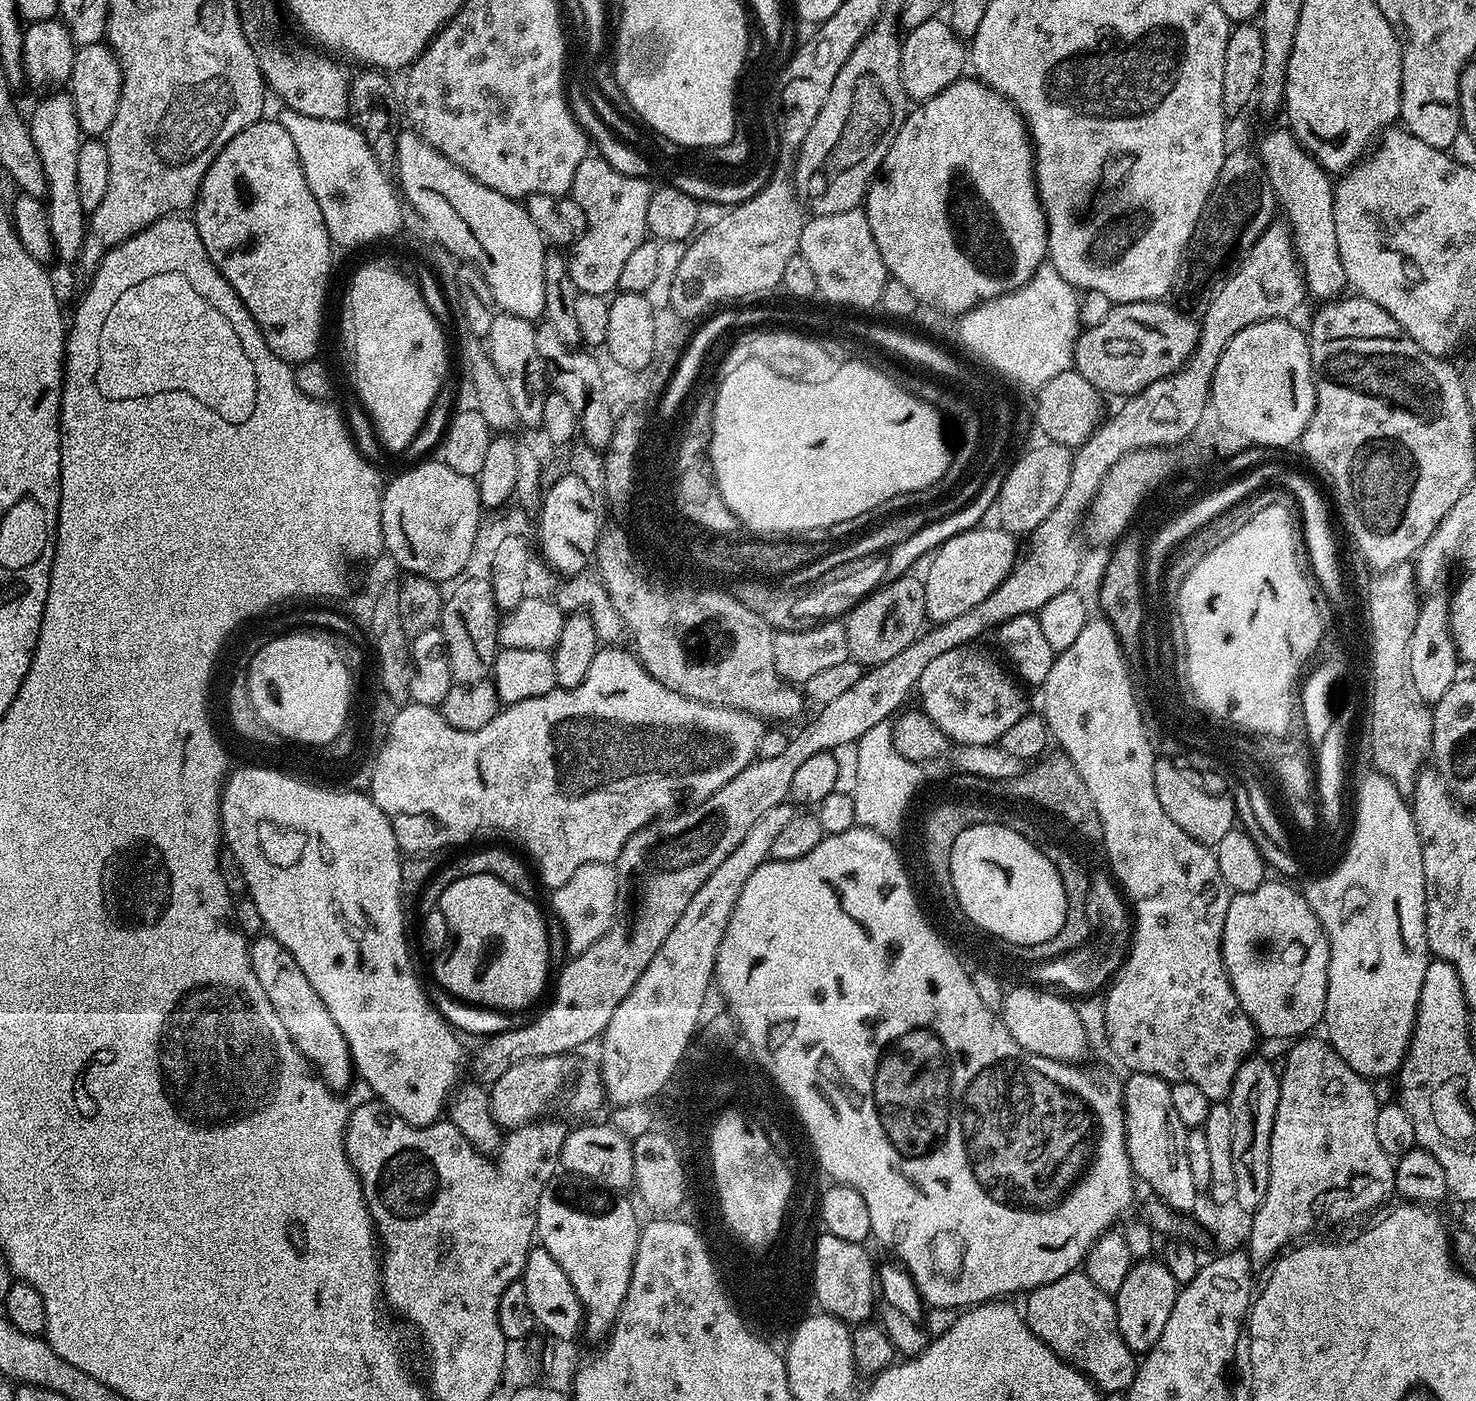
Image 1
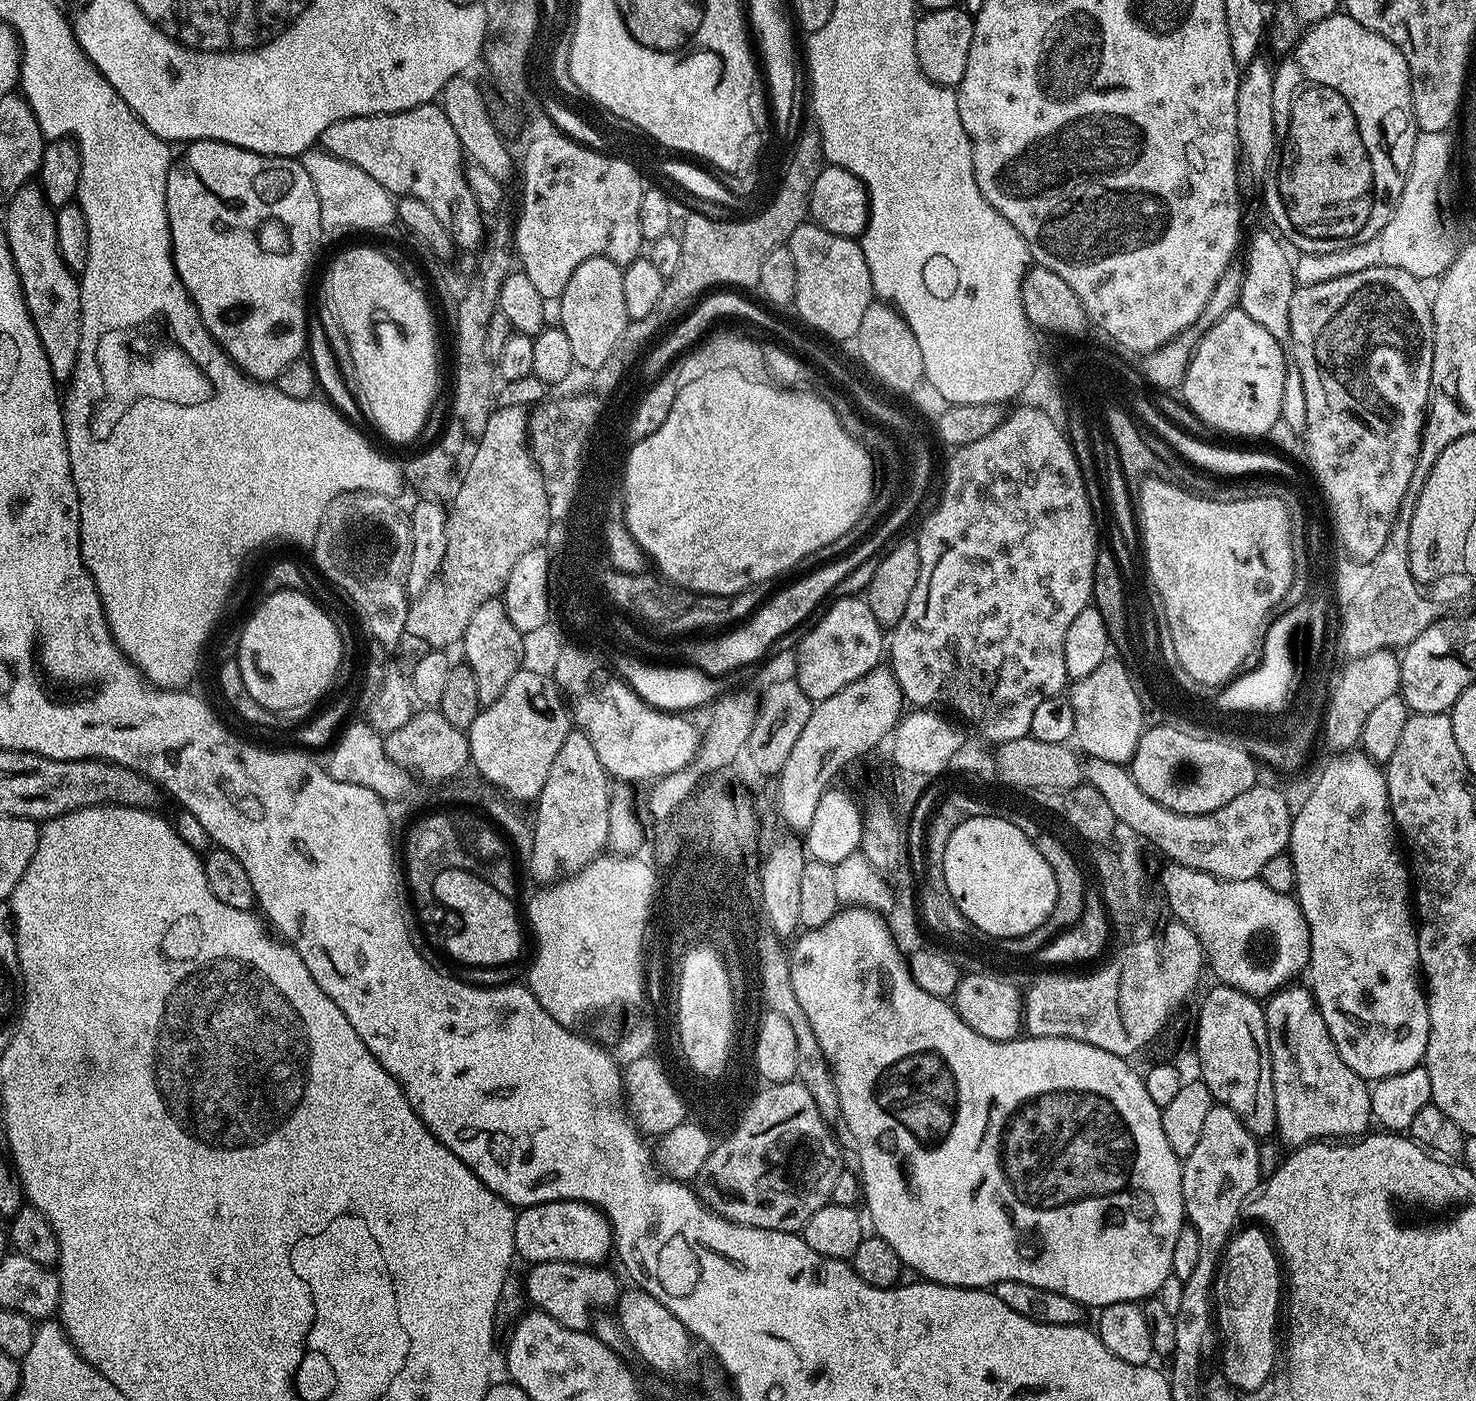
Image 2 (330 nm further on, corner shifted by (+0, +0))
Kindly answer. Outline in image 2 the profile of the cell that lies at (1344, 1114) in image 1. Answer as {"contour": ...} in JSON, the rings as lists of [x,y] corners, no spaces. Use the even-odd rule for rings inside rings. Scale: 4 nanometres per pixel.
{"contour":[[[1281,987],[1264,1004],[1279,1143],[1294,1149],[1325,1138],[1359,1138],[1373,1123],[1369,1085],[1342,1062],[1311,991],[1292,987]]]}

